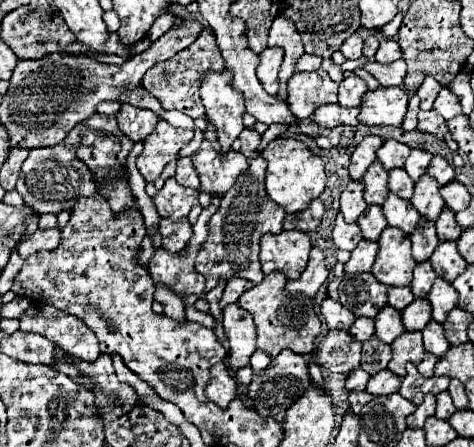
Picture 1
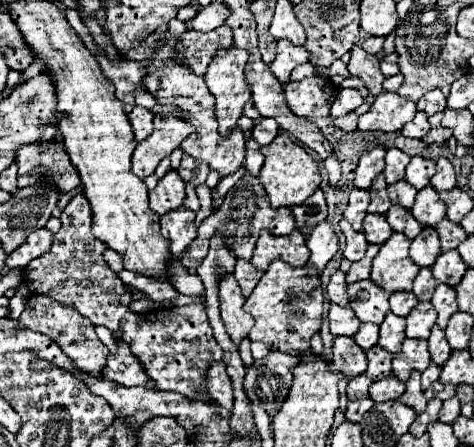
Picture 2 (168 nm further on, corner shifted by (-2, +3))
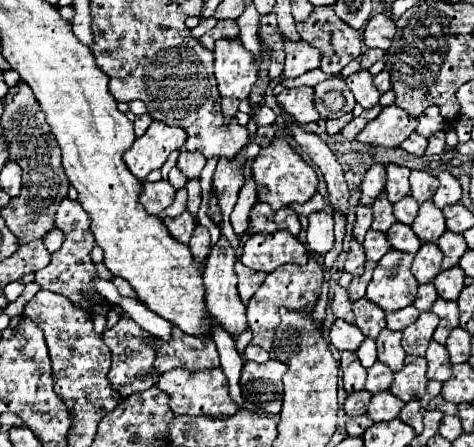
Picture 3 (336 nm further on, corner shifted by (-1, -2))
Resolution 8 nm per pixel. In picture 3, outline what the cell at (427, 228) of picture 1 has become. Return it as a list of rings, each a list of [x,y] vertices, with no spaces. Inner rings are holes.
[[[423,244],[415,254],[411,266],[411,272],[417,276],[417,282],[419,284],[433,282],[435,276],[441,272],[441,260],[443,260],[443,252],[439,250],[437,244]]]

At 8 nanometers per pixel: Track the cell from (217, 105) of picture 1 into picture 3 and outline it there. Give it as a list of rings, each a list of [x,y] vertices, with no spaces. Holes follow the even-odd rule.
[[[221,38],[215,42],[215,76],[221,92],[225,120],[235,118],[241,100],[247,100],[257,80],[255,56],[245,50],[239,38]]]

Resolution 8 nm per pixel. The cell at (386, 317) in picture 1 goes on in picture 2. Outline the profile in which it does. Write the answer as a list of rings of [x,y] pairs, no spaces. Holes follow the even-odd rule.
[[[388,313],[384,323],[380,325],[380,339],[378,339],[378,345],[384,347],[386,351],[390,353],[396,353],[400,351],[400,345],[404,341],[404,329],[406,329],[406,319],[404,317],[398,317],[394,313]]]

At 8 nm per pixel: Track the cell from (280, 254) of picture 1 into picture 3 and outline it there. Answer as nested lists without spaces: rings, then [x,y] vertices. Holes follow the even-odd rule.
[[[279,230],[273,234],[251,234],[239,260],[253,270],[271,272],[283,264],[305,264],[309,252],[295,236]]]

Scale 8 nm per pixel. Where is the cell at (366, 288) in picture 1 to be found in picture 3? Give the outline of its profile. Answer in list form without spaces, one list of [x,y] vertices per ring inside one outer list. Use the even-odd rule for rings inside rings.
[[[361,298],[353,302],[353,312],[357,316],[357,328],[367,338],[377,338],[379,332],[385,328],[385,312],[375,304],[371,304],[369,300]]]

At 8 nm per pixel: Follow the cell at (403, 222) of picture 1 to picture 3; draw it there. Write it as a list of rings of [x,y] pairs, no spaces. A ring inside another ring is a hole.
[[[399,222],[389,228],[387,240],[395,250],[409,252],[409,254],[415,254],[421,248],[421,240],[415,236],[411,226],[405,226],[405,224],[399,224]]]

